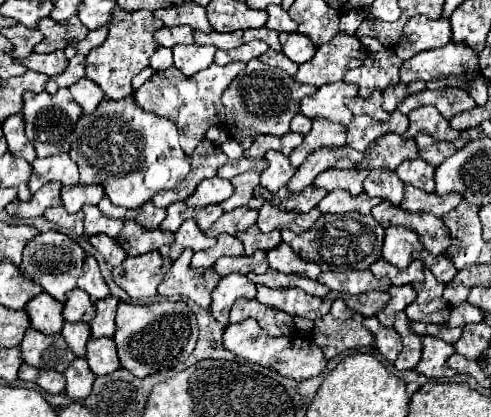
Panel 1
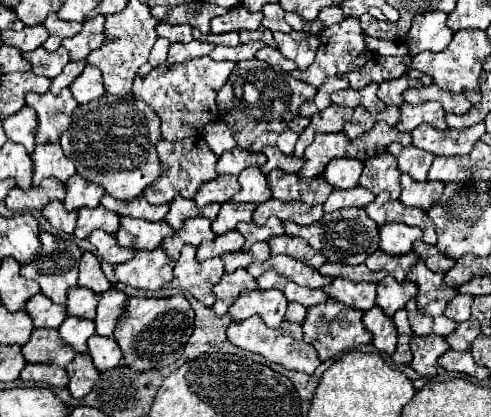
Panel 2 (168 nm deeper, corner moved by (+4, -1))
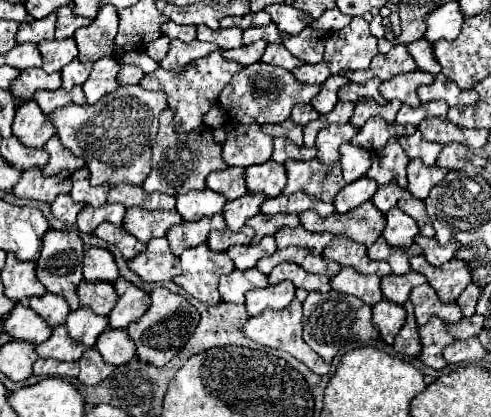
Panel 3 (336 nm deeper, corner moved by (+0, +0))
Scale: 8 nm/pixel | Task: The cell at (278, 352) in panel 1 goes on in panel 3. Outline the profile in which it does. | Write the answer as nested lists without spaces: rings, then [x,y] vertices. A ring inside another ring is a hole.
[[[295,298],[287,308],[279,312],[261,312],[259,316],[249,318],[243,326],[247,338],[265,344],[269,348],[281,348],[307,364],[315,374],[327,374],[329,364],[323,364],[321,356],[315,356],[307,342],[303,340],[303,322],[301,322],[301,302]]]

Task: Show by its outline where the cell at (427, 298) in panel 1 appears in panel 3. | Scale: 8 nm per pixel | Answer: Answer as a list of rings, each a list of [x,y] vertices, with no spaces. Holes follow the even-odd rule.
[[[413,256],[409,260],[409,264],[415,272],[421,272],[423,276],[427,276],[427,280],[435,288],[439,300],[443,300],[445,304],[457,300],[459,294],[465,290],[465,286],[471,282],[471,270],[467,266],[467,262],[461,262],[455,258],[439,268],[427,264],[425,256]]]

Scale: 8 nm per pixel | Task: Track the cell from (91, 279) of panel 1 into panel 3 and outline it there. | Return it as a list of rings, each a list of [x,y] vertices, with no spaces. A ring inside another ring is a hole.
[[[89,248],[83,258],[83,276],[85,280],[105,280],[115,282],[119,276],[113,254],[107,248]]]

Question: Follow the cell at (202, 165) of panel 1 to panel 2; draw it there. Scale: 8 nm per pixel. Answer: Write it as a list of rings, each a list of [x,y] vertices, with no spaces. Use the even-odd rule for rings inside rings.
[[[187,137],[183,141],[165,141],[161,139],[157,143],[157,153],[161,157],[161,165],[163,165],[163,175],[159,177],[159,181],[155,181],[155,185],[149,185],[143,191],[143,197],[151,203],[151,205],[169,204],[175,197],[185,197],[185,199],[193,199],[197,189],[215,179],[217,171],[217,155],[209,149],[207,141],[203,141],[203,137]]]

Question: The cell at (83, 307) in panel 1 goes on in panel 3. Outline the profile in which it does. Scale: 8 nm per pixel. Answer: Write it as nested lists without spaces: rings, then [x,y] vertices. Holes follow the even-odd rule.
[[[83,280],[77,286],[77,294],[79,294],[81,306],[87,306],[95,314],[101,314],[101,316],[107,316],[117,304],[117,292],[115,292],[113,284],[107,284],[107,282]]]

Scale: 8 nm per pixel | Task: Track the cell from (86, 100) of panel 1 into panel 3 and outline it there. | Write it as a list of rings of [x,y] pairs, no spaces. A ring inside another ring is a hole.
[[[113,56],[93,62],[93,70],[91,70],[87,82],[83,84],[87,104],[95,104],[101,96],[115,92],[119,88],[117,72],[119,72],[119,64]]]

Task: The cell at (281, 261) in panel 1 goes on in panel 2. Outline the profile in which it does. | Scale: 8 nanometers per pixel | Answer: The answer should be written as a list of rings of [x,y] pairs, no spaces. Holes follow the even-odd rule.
[[[279,235],[279,237],[271,237],[267,243],[271,249],[271,255],[291,255],[291,257],[297,257],[297,261],[311,265],[313,269],[319,269],[325,263],[325,257],[319,251],[311,249],[311,245],[307,245],[307,241],[299,237]]]

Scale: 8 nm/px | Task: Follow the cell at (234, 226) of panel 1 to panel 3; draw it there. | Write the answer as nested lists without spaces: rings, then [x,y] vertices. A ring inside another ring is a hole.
[[[245,194],[243,198],[229,200],[223,208],[223,218],[227,222],[227,228],[231,230],[243,228],[251,216],[259,214],[263,200],[265,200],[263,194]]]

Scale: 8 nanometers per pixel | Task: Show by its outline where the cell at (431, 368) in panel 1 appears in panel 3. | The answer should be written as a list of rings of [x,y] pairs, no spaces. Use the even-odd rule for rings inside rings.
[[[431,318],[419,328],[419,336],[423,344],[419,360],[435,370],[445,368],[447,362],[443,360],[443,348],[453,342],[453,336],[447,332],[447,324],[441,318]]]

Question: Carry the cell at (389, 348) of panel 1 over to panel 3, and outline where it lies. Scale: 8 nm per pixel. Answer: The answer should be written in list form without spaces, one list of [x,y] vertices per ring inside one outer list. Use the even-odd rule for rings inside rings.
[[[381,300],[373,306],[373,326],[379,330],[383,342],[393,344],[395,334],[401,330],[403,322],[405,322],[405,308],[401,304]]]

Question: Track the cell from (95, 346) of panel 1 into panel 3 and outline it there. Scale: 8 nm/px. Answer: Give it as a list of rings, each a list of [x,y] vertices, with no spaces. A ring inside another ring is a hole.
[[[107,328],[99,338],[95,348],[103,356],[107,364],[119,366],[127,364],[129,360],[135,358],[135,344],[131,344],[131,338],[127,336],[127,330],[113,330]]]

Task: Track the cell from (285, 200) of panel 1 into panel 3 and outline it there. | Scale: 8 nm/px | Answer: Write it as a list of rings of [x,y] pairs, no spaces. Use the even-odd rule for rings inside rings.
[[[317,158],[307,160],[307,162],[297,162],[297,160],[287,160],[287,186],[283,188],[283,194],[291,196],[295,192],[307,192],[323,202],[333,202],[337,192],[347,184],[341,174],[341,164],[335,162],[333,168],[331,164],[323,164]]]

